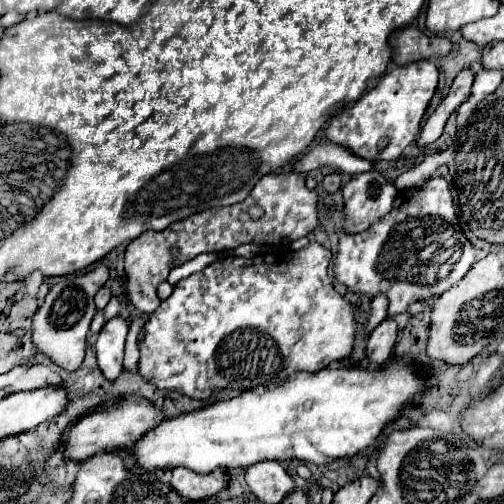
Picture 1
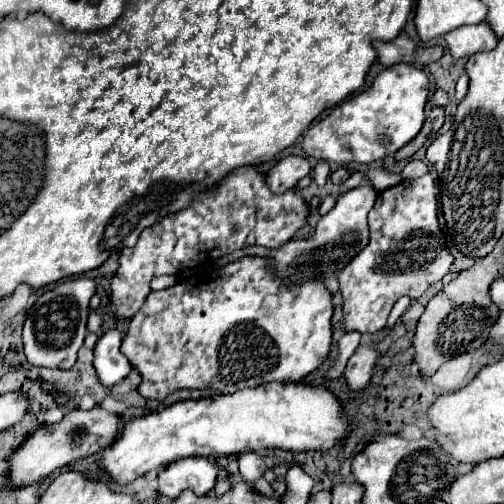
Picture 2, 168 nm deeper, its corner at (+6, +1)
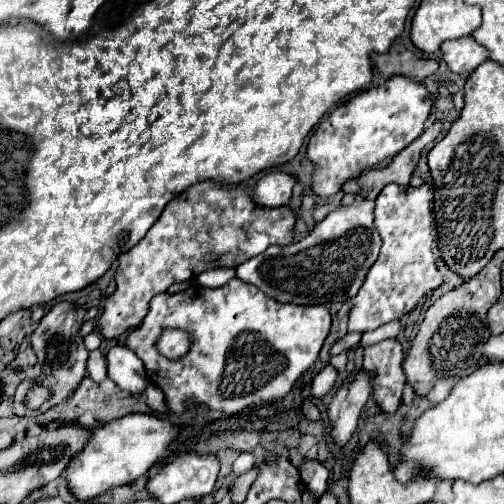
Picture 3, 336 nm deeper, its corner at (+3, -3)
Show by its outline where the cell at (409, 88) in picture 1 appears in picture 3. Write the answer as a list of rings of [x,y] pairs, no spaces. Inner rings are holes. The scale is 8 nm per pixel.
[[[393,76],[385,84],[355,94],[345,104],[337,106],[309,138],[307,156],[315,164],[311,192],[319,198],[333,196],[333,186],[361,176],[365,170],[399,154],[425,130],[425,120],[431,114],[429,92],[405,76]]]

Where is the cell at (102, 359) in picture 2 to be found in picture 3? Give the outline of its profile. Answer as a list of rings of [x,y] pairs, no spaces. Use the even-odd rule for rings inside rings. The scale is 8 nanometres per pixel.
[[[113,346],[107,354],[109,378],[127,394],[137,396],[149,386],[141,360],[127,346]]]

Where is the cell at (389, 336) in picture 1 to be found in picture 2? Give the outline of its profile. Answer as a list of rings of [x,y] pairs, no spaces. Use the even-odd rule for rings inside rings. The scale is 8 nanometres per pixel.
[[[374,344],[360,346],[352,354],[352,358],[348,360],[346,370],[344,370],[344,378],[348,380],[348,384],[350,384],[352,390],[364,388],[370,382],[372,372],[374,372],[376,358],[378,358],[378,352],[376,352],[376,346]]]

